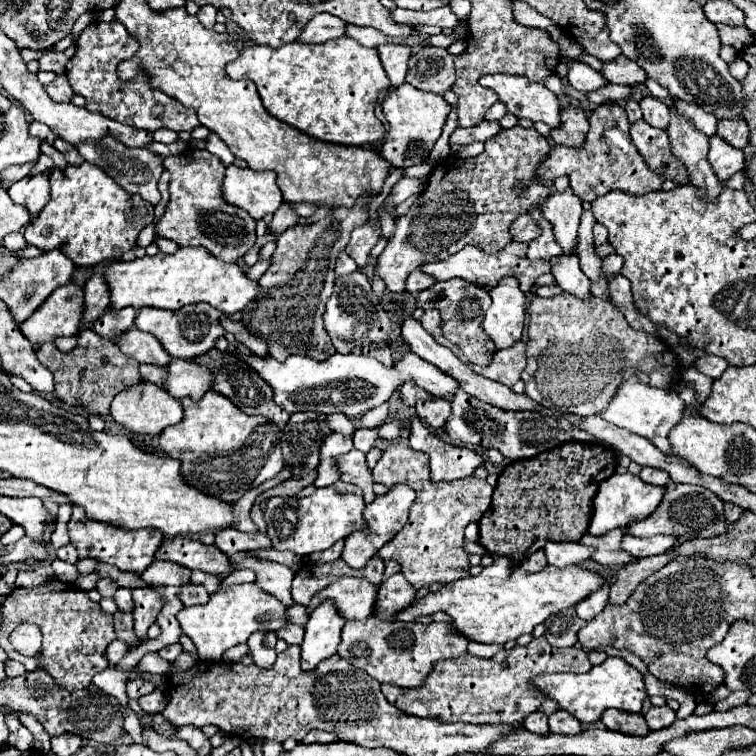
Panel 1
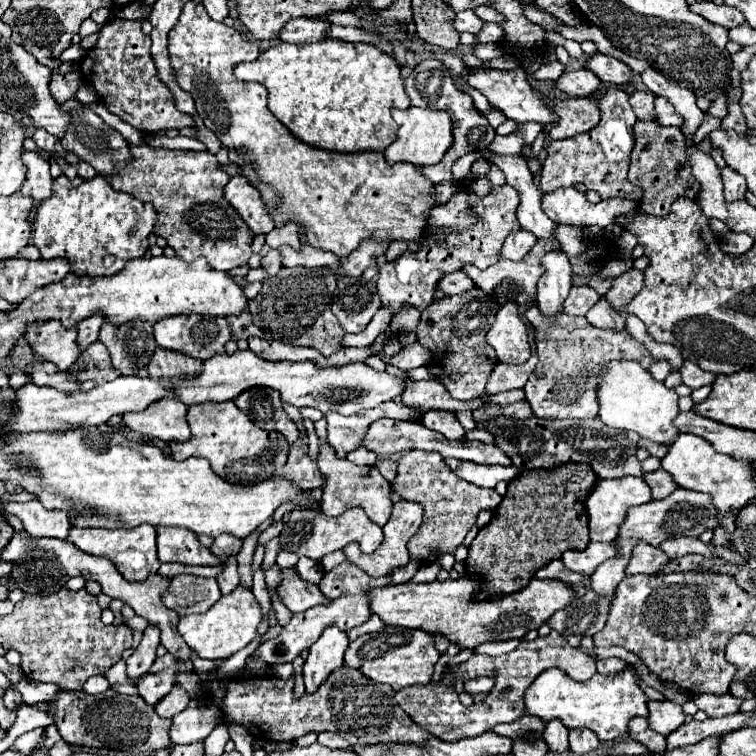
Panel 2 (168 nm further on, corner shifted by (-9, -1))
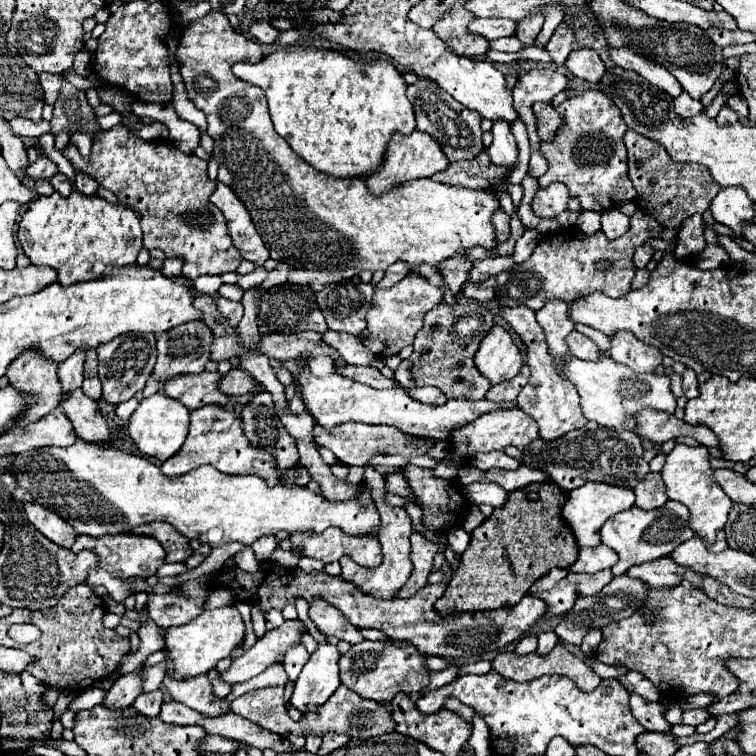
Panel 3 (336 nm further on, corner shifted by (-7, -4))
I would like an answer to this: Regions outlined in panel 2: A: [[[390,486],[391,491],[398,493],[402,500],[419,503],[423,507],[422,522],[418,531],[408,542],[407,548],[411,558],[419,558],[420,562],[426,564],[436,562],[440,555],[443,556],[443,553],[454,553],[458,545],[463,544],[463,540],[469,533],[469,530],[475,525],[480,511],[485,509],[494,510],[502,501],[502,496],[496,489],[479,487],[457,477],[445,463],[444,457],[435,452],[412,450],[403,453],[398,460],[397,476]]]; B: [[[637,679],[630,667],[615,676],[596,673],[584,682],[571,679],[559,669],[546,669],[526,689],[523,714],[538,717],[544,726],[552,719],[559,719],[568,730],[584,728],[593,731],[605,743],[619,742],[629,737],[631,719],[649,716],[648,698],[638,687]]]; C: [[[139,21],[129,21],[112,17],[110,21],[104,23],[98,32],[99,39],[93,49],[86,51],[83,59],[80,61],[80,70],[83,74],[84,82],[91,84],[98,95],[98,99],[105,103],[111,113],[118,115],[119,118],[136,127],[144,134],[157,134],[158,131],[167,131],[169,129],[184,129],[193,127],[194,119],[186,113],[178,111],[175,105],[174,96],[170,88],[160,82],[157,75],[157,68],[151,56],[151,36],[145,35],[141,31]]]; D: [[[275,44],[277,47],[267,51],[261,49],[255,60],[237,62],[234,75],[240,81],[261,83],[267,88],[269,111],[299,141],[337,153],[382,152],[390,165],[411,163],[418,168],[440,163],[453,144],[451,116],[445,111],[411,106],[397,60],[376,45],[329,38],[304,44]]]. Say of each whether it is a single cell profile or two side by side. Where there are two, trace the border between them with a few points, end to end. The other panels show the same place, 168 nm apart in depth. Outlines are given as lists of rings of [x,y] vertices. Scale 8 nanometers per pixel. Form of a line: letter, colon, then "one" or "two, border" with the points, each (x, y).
A: one
B: one
C: one
D: two, border (410, 106), (391, 111), (397, 126), (396, 135), (381, 151)

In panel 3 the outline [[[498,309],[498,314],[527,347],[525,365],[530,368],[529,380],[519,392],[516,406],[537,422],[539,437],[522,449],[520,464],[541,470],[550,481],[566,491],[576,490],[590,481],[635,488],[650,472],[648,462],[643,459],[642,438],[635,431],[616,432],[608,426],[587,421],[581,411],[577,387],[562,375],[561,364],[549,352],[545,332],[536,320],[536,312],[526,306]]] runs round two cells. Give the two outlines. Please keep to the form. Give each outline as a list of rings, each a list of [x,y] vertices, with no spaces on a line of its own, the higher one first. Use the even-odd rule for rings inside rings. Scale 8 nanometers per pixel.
[[[526,306],[498,309],[498,314],[509,323],[510,328],[527,347],[525,365],[530,368],[530,377],[516,398],[516,406],[537,422],[539,437],[543,440],[555,440],[570,430],[586,426],[588,421],[581,411],[577,387],[562,375],[561,364],[557,363],[555,356],[549,352],[545,332],[536,320],[536,312]]]
[[[588,421],[586,426],[570,430],[555,440],[533,439],[522,449],[520,464],[541,470],[550,481],[566,491],[576,490],[590,481],[633,489],[650,472],[648,462],[643,459],[641,441],[635,431],[616,432],[608,426]]]

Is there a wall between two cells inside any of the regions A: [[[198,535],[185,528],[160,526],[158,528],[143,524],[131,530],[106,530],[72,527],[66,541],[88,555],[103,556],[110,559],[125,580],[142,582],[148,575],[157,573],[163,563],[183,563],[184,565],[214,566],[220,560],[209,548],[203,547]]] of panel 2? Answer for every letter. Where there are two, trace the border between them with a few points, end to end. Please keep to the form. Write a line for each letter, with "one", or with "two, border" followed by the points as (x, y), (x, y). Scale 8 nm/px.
A: two, border (156, 528), (157, 557), (162, 563)

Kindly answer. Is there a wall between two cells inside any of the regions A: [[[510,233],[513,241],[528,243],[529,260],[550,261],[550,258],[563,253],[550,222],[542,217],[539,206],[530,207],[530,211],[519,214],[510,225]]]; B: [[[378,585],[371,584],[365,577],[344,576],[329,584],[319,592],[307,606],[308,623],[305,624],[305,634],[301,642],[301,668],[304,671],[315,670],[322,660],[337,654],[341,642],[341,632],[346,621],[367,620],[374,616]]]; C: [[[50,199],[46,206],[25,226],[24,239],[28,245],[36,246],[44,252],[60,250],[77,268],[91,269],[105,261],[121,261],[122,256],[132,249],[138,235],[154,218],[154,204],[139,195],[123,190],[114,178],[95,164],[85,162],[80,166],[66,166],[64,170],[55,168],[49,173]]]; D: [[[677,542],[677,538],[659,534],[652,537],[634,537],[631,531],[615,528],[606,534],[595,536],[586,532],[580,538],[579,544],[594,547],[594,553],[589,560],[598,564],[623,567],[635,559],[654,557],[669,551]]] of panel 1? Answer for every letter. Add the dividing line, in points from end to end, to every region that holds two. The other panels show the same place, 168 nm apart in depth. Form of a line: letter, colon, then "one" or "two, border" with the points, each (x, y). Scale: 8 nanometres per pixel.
A: two, border (530, 211), (529, 214), (538, 224), (541, 231), (528, 243)
B: two, border (309, 613), (322, 601), (328, 599), (347, 620)
C: one
D: two, border (626, 530), (621, 536), (620, 547), (635, 558)

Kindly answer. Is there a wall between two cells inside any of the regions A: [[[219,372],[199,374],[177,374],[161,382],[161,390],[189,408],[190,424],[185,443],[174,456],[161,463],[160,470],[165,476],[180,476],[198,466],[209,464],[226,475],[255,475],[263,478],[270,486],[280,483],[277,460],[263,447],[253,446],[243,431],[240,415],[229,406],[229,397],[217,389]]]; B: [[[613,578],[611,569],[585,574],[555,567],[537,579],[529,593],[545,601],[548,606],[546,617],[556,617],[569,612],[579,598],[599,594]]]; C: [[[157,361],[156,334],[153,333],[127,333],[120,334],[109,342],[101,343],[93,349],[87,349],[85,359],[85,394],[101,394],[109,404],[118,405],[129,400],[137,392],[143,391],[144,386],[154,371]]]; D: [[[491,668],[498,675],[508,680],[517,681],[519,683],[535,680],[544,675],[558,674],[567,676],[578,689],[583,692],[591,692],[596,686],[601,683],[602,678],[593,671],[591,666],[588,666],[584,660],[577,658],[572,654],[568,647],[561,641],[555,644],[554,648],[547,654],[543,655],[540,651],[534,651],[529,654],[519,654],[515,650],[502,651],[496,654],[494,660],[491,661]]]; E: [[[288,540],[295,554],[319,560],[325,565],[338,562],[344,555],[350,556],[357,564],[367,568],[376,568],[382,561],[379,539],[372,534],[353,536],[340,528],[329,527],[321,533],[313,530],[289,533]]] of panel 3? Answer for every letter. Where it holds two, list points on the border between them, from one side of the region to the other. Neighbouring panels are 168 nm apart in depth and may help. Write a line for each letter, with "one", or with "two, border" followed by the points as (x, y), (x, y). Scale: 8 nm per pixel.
A: two, border (228, 406), (207, 403), (190, 411)
B: one
C: two, border (96, 348), (95, 351), (98, 358), (97, 372), (102, 383)
D: one
E: one

